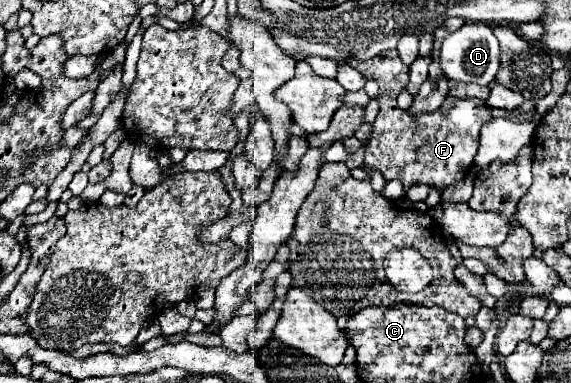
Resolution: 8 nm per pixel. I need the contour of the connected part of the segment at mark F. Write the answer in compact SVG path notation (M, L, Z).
M389 49L369 61L347 61L365 79L375 79L379 83L379 115L373 121L373 137L367 143L365 165L379 169L385 179L399 179L403 189L415 183L435 185L443 189L465 179L479 147L479 129L483 123L491 121L493 107L479 103L471 97L459 99L459 107L439 107L433 113L419 115L419 119L409 119L403 109L397 107L397 97L406 88L409 80L409 67L397 55L397 49Z

